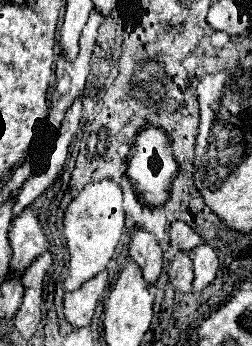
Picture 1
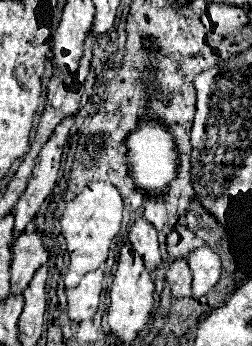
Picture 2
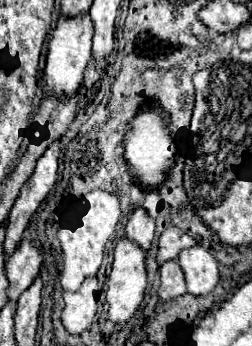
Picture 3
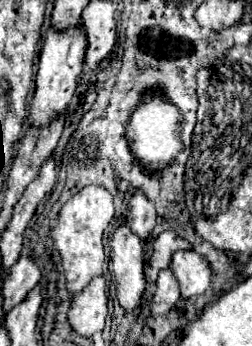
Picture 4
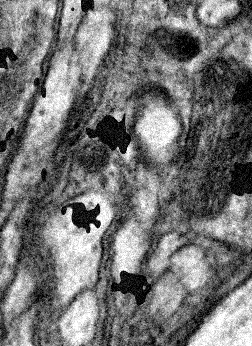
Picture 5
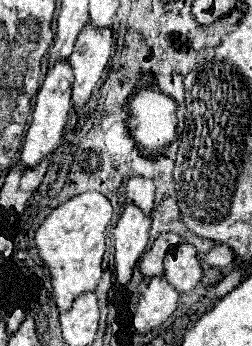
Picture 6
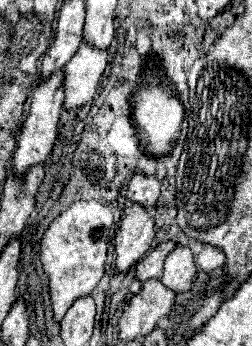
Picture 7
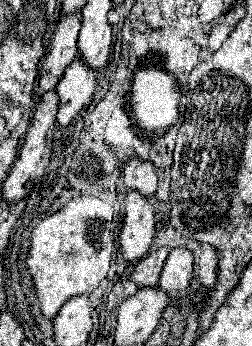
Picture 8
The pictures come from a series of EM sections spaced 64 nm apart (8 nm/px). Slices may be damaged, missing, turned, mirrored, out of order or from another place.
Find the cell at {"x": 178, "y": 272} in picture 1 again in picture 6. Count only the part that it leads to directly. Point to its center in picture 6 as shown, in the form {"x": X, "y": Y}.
{"x": 159, "y": 302}

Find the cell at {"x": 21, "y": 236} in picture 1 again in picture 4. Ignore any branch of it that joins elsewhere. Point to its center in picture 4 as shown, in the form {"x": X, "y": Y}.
{"x": 24, "y": 277}

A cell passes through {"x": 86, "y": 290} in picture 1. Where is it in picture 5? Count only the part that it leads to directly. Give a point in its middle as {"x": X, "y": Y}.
{"x": 77, "y": 324}

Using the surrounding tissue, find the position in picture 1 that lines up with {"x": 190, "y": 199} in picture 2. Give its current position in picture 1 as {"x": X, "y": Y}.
{"x": 186, "y": 200}

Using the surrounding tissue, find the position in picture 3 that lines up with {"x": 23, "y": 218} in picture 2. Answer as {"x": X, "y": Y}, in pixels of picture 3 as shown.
{"x": 23, "y": 215}

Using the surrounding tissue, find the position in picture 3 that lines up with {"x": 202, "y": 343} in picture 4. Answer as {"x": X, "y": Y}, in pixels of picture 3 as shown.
{"x": 208, "y": 342}

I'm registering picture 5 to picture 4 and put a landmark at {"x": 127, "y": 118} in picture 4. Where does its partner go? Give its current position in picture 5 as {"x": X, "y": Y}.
{"x": 131, "y": 123}

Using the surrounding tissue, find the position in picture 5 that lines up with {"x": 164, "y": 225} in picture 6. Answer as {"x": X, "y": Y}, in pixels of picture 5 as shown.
{"x": 166, "y": 228}

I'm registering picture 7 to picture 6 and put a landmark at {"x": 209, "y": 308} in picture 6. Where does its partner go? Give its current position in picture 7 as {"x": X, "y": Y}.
{"x": 209, "y": 311}

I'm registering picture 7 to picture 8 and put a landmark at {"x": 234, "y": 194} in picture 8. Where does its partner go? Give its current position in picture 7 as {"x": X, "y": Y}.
{"x": 234, "y": 197}

